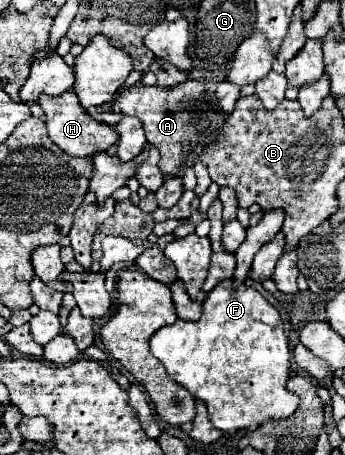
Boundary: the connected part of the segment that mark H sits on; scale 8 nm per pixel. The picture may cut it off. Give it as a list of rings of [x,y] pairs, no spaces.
[[[65,92],[59,98],[51,98],[51,96],[39,96],[39,106],[45,110],[45,124],[49,130],[49,138],[53,140],[53,144],[57,144],[63,152],[71,154],[71,156],[79,156],[79,158],[89,158],[95,152],[105,152],[107,148],[111,148],[119,136],[117,132],[109,126],[109,124],[99,124],[95,122],[79,104],[75,92]]]

